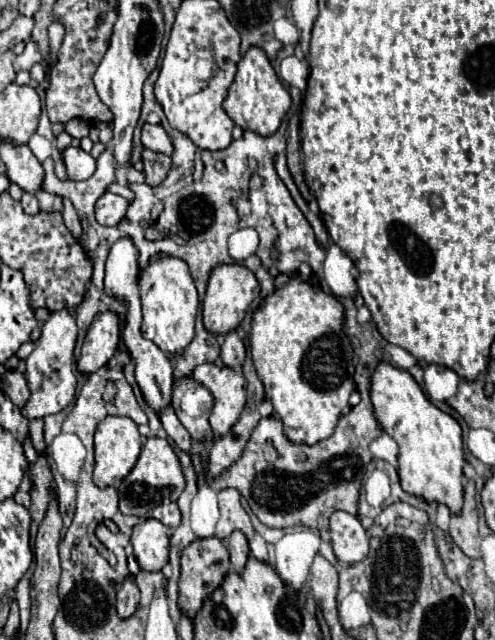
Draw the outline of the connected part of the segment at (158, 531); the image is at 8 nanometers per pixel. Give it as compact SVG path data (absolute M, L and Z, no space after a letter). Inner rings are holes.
M148 518L134 526L132 538L134 556L142 570L158 572L164 564L168 564L169 536L168 528L154 518Z

